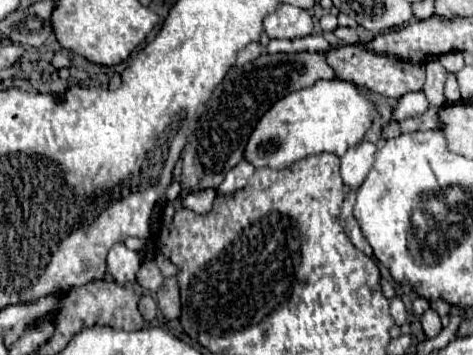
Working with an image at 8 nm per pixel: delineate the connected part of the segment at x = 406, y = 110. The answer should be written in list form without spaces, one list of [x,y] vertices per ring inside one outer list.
[[[412,91],[406,93],[404,97],[398,99],[398,105],[394,107],[394,121],[404,121],[408,117],[420,117],[426,109],[428,109],[428,99],[424,95],[424,91]]]

